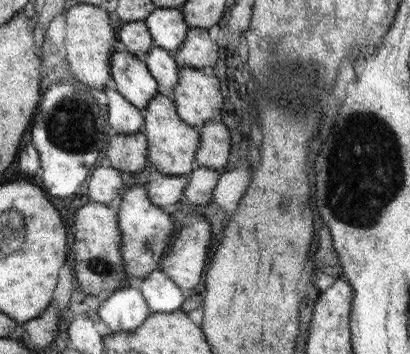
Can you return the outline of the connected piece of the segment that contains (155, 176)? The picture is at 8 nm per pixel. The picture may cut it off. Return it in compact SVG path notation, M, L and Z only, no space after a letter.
M153 171L144 186L147 188L149 200L162 207L180 202L187 181L189 178L184 176L171 176Z

